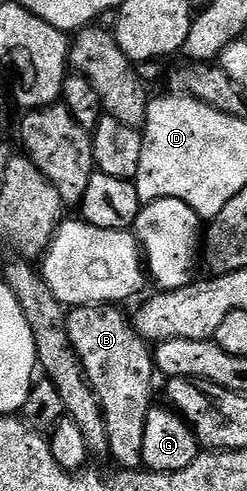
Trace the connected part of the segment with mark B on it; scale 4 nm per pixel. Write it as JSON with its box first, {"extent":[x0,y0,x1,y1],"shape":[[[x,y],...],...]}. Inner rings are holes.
{"extent":[67,304,157,470],"shape":[[[100,304],[98,306],[77,306],[74,307],[67,315],[67,331],[69,332],[69,340],[73,344],[73,348],[77,352],[77,356],[81,364],[83,365],[83,371],[87,377],[87,382],[93,388],[93,392],[97,396],[97,400],[101,406],[101,412],[105,416],[105,428],[109,432],[109,448],[111,453],[109,455],[110,461],[115,461],[114,464],[118,469],[121,470],[138,470],[143,466],[143,445],[145,444],[145,420],[149,416],[151,407],[153,405],[153,399],[151,399],[151,393],[155,390],[154,378],[157,378],[157,371],[155,368],[155,359],[153,357],[152,347],[149,345],[147,339],[141,337],[135,331],[132,319],[127,318],[122,314],[120,307],[115,304]]]}

